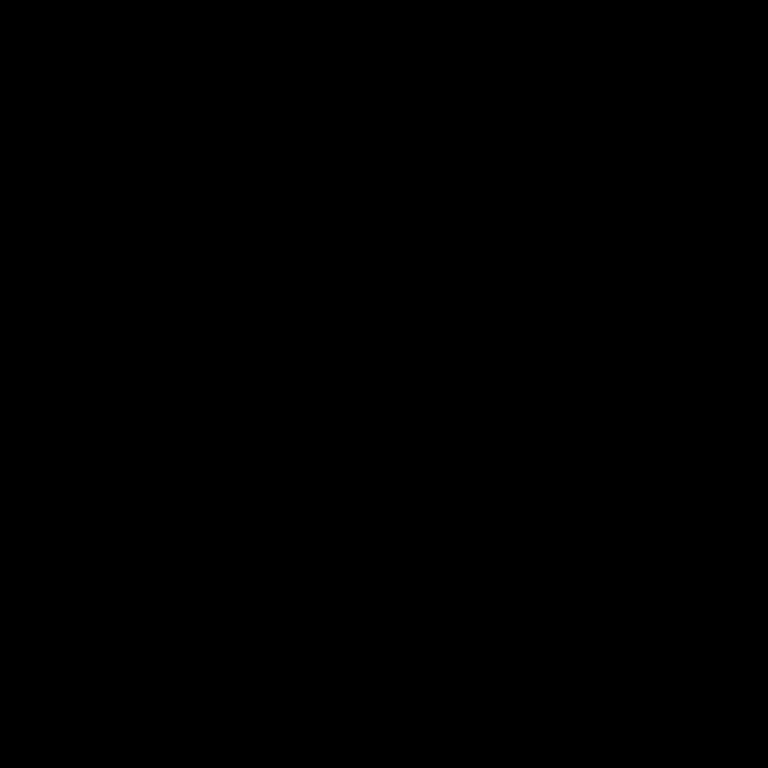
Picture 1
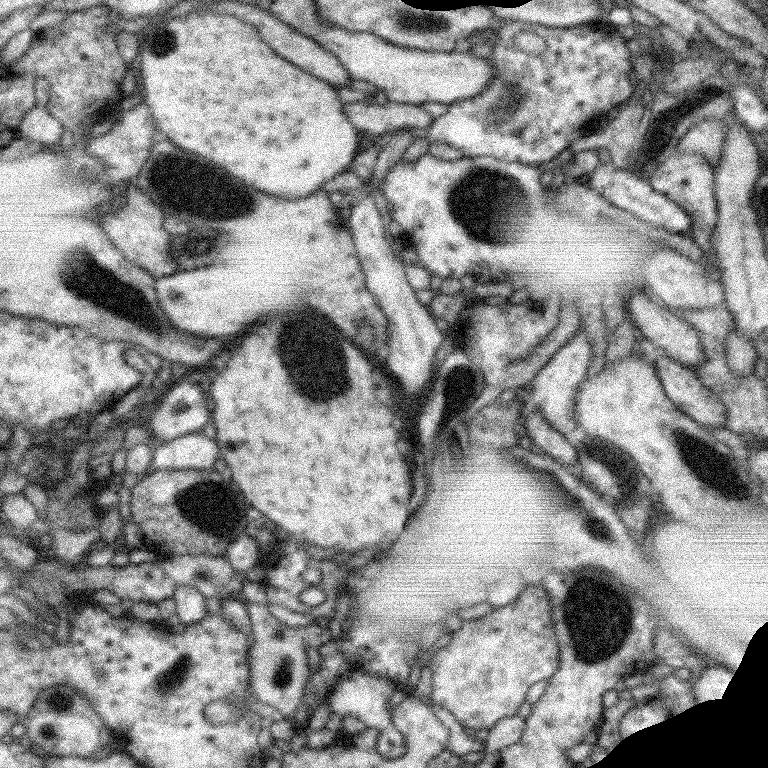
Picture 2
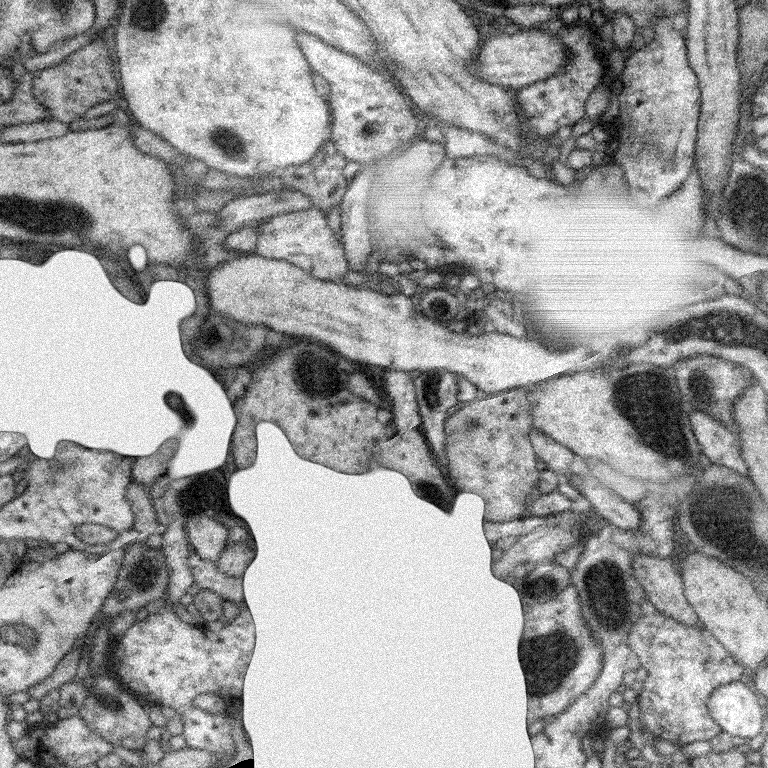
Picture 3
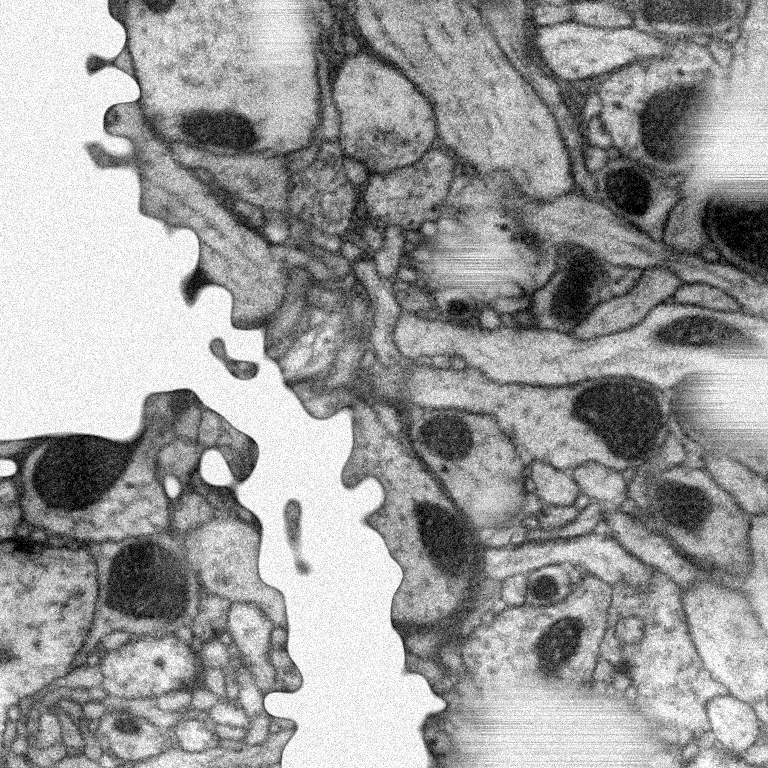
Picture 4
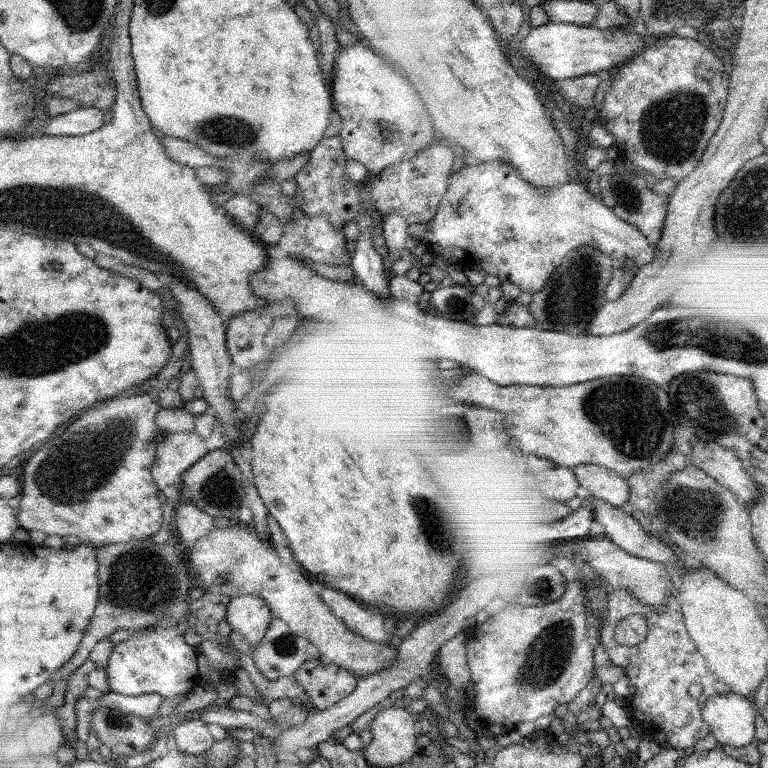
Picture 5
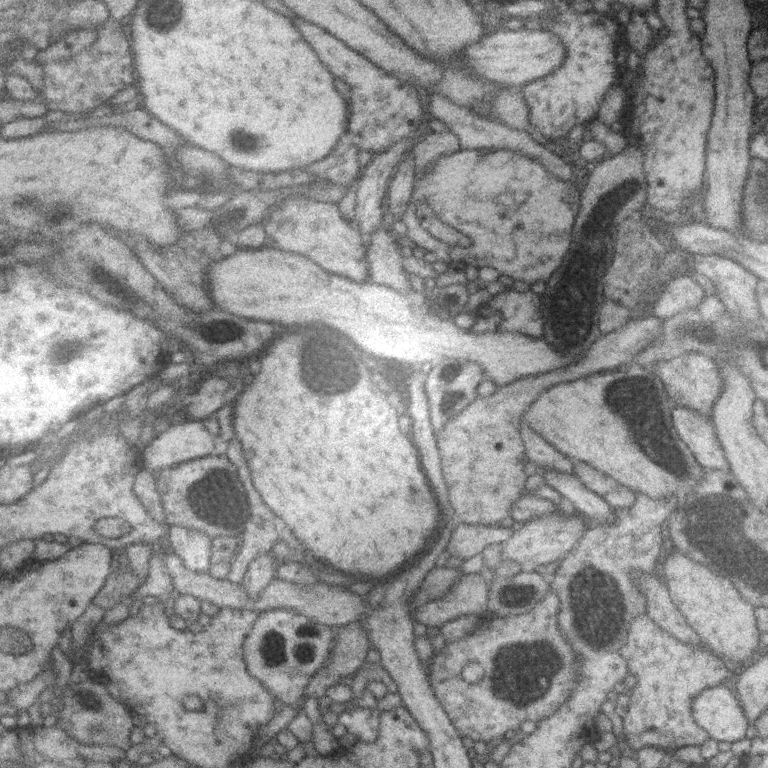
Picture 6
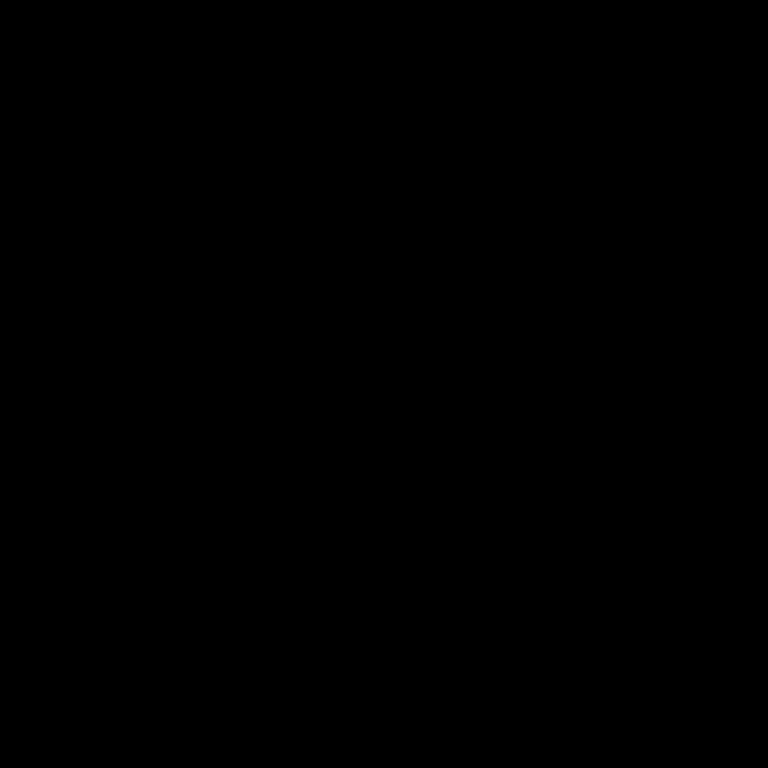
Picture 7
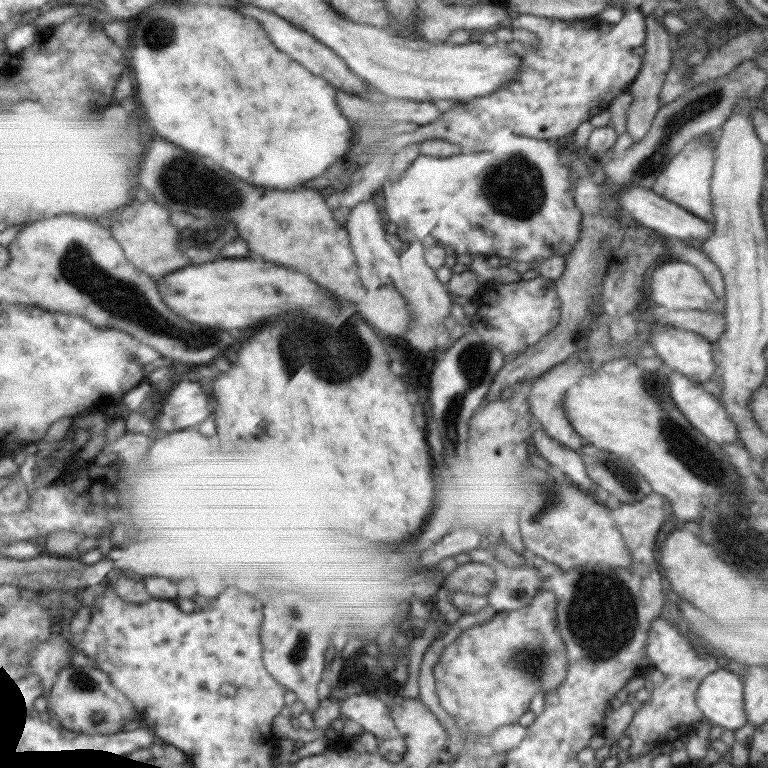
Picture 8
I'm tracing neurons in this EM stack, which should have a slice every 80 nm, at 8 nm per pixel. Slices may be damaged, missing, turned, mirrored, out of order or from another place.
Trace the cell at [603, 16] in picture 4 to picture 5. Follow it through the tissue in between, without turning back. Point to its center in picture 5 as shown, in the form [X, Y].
[567, 10]

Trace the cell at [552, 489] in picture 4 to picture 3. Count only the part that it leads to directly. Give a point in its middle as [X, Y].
[563, 462]

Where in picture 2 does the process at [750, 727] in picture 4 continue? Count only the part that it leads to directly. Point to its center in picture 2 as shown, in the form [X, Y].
[717, 692]

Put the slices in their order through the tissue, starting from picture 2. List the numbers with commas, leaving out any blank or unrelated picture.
2, 8, 6, 3, 5, 4

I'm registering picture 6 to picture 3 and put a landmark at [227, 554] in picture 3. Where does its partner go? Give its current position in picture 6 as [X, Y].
[214, 560]

